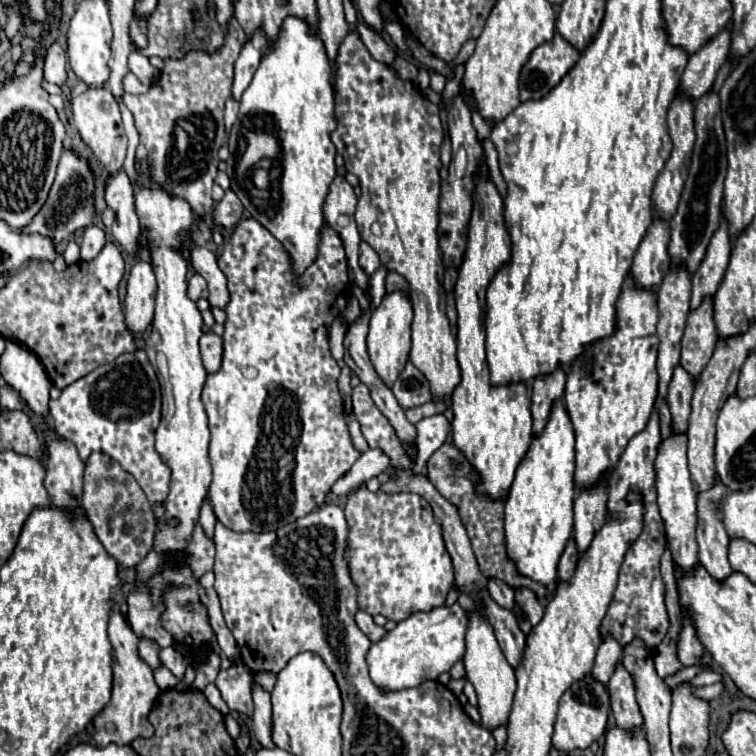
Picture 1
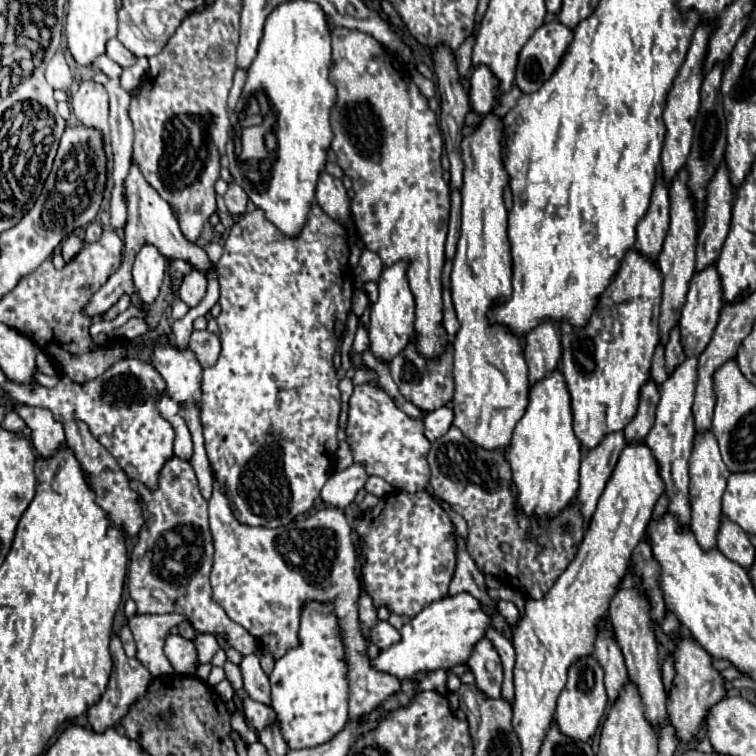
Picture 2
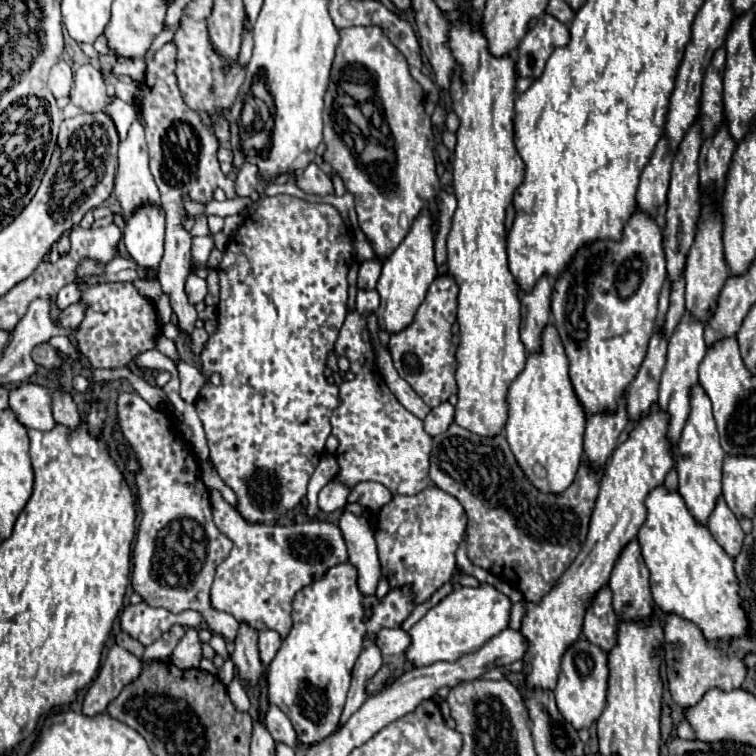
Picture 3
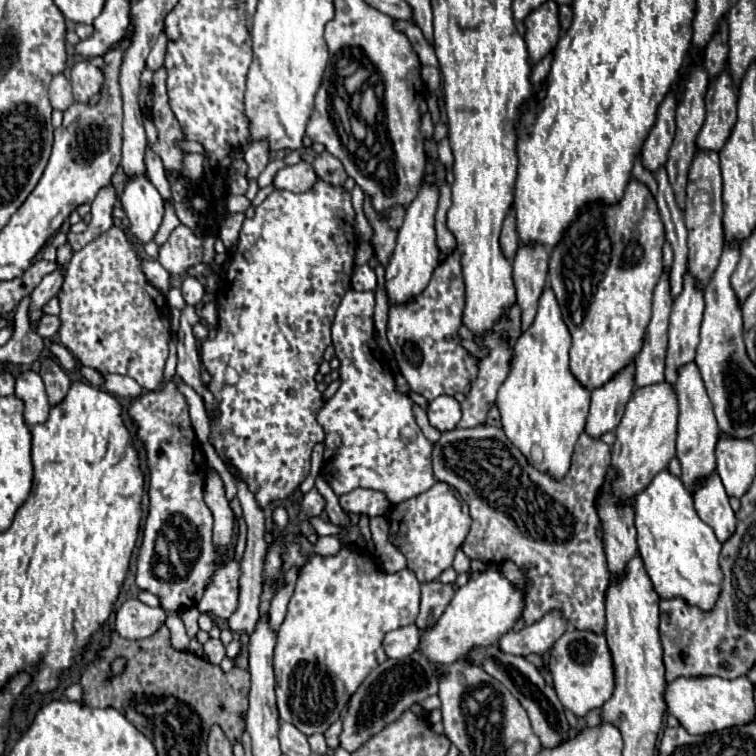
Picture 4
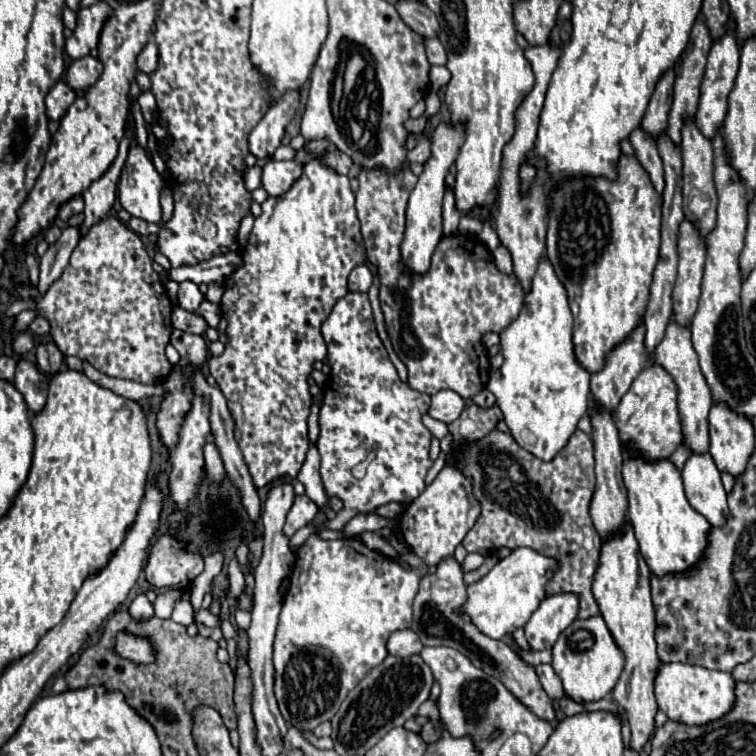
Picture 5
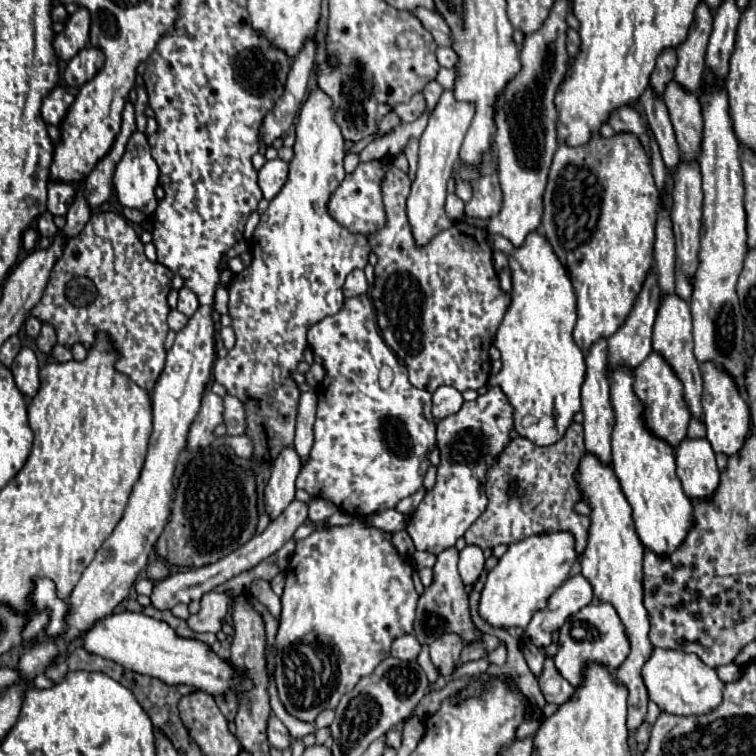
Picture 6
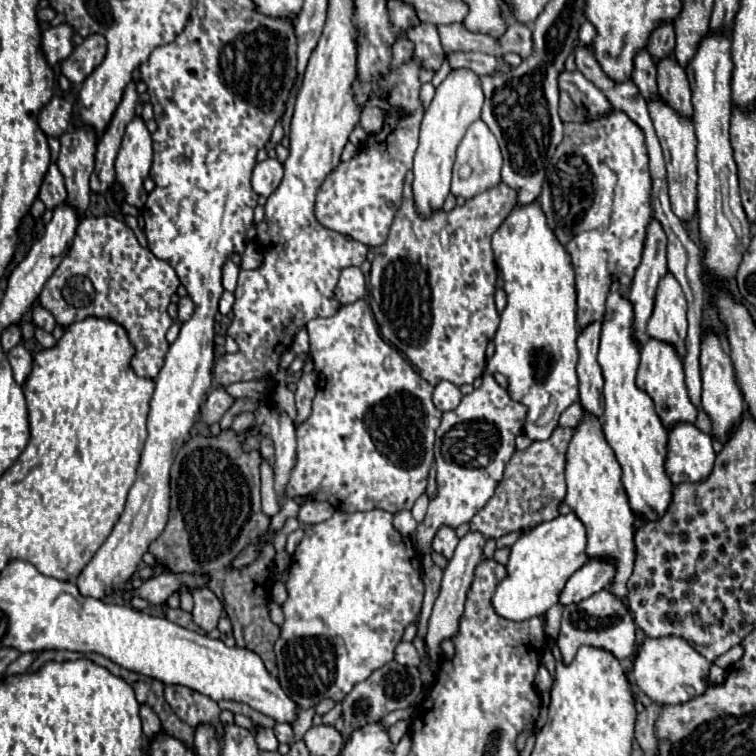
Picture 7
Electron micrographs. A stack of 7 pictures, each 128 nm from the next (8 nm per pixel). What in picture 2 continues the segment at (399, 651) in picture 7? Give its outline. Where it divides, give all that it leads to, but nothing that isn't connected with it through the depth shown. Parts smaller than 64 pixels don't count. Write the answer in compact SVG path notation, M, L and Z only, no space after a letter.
M378 622L376 628L372 628L372 632L370 632L370 640L372 640L380 650L384 650L384 648L388 648L390 644L398 642L398 640L400 640L400 634L398 634L398 630L392 628L388 622Z

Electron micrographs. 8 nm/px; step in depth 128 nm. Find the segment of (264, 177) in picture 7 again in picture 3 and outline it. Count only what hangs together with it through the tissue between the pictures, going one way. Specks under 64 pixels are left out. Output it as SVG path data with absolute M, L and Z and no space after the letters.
M310 164L304 174L302 174L302 180L300 180L300 190L304 190L306 194L312 194L312 196L332 196L334 194L334 184L332 184L332 178L328 174L324 174L316 164Z

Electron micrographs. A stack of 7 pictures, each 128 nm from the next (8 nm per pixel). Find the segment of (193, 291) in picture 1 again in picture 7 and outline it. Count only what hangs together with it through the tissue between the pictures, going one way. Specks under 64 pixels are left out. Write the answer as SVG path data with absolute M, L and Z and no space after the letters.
M184 296L178 300L178 318L180 322L186 322L194 312L194 302L190 300L190 296Z

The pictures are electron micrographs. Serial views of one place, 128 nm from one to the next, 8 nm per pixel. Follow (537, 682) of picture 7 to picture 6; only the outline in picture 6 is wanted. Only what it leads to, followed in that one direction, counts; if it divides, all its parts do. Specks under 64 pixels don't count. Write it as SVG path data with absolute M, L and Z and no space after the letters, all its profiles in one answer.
M532 643L525 644L523 651L530 670L538 678L543 670L545 657L542 655L540 649Z

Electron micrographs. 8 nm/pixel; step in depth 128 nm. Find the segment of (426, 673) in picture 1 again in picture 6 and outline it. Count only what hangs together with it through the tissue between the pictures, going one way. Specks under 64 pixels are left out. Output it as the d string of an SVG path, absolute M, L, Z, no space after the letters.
M568 532L530 536L510 544L508 552L486 576L478 604L480 618L492 628L526 628L532 614L544 608L548 596L570 576L570 568L576 560L574 538Z

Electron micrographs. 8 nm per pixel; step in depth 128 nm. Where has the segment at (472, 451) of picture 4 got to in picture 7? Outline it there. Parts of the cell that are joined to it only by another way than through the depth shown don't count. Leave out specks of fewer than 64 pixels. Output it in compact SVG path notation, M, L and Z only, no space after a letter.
M558 426L552 436L544 442L532 442L526 450L516 450L504 468L504 478L500 480L494 496L488 504L470 520L470 530L480 532L486 540L498 540L510 532L530 532L538 524L560 516L558 508L566 496L564 464L566 450L574 436L574 428Z

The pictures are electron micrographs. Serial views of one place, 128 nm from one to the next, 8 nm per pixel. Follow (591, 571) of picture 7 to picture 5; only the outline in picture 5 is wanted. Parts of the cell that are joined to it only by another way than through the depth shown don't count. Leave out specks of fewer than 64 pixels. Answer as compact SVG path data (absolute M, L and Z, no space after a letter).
M558 594L540 602L524 626L526 640L532 650L550 650L558 640L560 632L566 630L578 614L576 594Z

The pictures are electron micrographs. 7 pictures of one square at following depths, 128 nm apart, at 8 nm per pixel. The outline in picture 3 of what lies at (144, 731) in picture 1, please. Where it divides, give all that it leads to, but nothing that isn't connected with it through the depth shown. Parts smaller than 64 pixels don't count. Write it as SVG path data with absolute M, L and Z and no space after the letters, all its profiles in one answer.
M114 644L108 652L98 678L88 686L82 702L86 716L104 714L108 704L120 694L120 688L128 686L142 672L142 660L128 650Z

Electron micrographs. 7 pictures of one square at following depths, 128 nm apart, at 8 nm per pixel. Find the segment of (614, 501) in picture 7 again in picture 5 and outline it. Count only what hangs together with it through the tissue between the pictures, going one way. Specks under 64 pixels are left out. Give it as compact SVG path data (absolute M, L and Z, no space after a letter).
M626 524L622 536L616 536L602 544L600 564L594 576L592 592L614 642L618 644L618 648L626 658L622 676L612 690L612 700L618 704L620 710L624 710L624 716L630 722L632 730L630 748L642 752L644 744L652 738L656 730L654 718L658 712L658 704L654 698L654 680L660 668L660 658L656 654L656 640L654 640L656 618L650 596L650 570L638 550L638 542L634 538L630 524Z

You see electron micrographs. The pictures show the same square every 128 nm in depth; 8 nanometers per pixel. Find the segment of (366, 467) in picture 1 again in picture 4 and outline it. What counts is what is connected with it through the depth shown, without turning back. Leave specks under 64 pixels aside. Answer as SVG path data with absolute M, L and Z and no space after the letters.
M312 488L308 494L304 494L300 518L304 520L308 516L320 516L322 512L324 512L324 498L320 496L320 492L316 492L316 488Z

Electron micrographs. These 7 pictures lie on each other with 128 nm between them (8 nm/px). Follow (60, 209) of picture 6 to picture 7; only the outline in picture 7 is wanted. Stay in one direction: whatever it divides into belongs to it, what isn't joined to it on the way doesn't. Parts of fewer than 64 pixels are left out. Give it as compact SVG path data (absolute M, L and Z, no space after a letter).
M50 164L42 188L40 188L40 200L46 204L48 210L56 210L60 204L66 202L66 186L64 186L64 176L56 168L56 164Z

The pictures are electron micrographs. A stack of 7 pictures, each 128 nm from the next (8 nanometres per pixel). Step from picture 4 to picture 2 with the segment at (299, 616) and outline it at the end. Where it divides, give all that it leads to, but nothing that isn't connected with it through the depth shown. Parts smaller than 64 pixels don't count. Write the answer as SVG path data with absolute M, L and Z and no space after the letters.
M310 602L304 608L302 622L300 622L300 640L302 644L298 648L288 650L280 660L276 660L276 666L270 674L272 710L278 716L280 732L288 748L316 748L332 740L332 736L344 730L348 722L348 684L346 684L346 664L342 660L344 652L342 652L342 642L338 634L338 624L328 604Z

